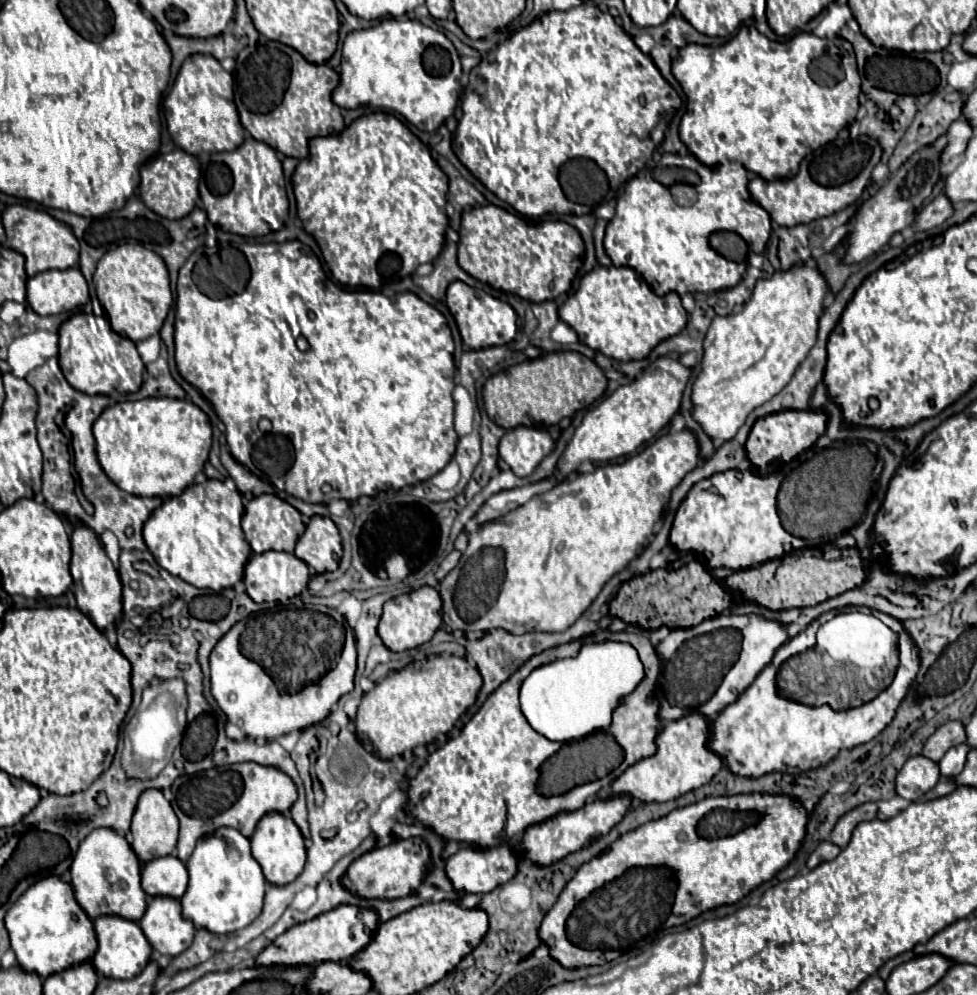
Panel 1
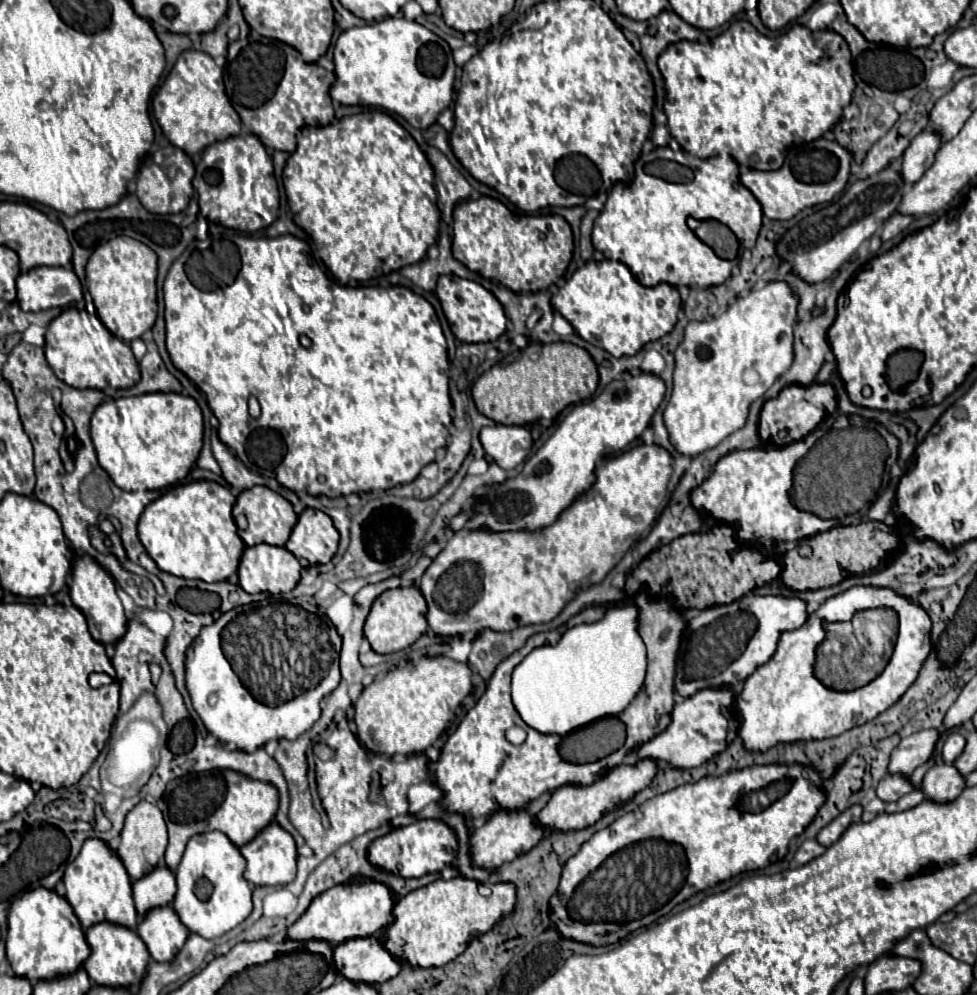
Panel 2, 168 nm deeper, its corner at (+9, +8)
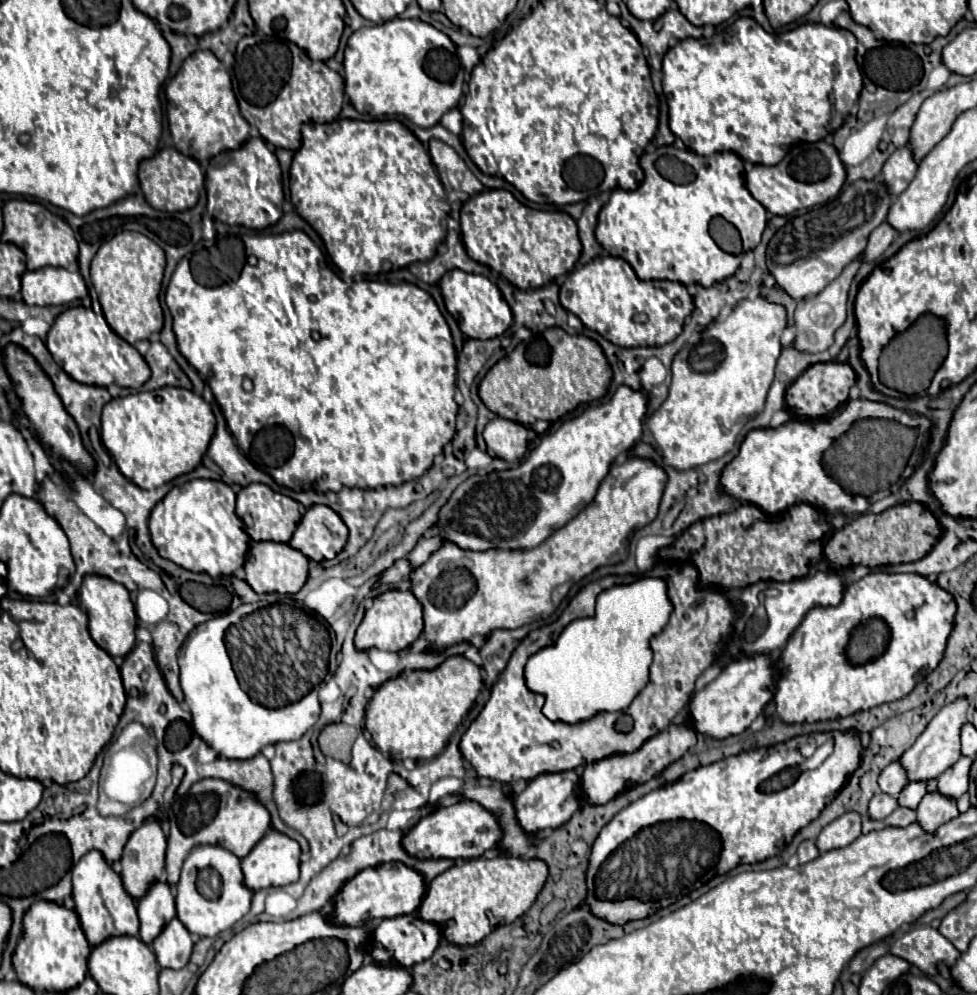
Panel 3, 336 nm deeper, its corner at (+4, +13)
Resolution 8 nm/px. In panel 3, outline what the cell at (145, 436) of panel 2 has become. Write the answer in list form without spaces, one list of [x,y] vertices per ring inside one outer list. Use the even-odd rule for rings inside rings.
[[[159,388],[113,398],[101,414],[105,448],[115,458],[119,472],[145,490],[163,486],[199,466],[213,432],[215,416],[211,406],[197,392],[185,388]]]

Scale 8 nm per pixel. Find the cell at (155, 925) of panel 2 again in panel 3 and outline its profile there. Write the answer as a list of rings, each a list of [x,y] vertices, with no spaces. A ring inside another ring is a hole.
[[[173,918],[171,922],[165,924],[161,934],[153,940],[151,948],[157,956],[157,962],[163,968],[177,970],[187,964],[193,950],[193,940],[187,928],[183,926],[183,922],[179,918]]]

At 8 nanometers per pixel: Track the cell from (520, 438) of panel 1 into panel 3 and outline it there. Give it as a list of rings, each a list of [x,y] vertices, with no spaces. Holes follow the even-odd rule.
[[[495,418],[485,426],[483,438],[493,456],[515,464],[523,460],[527,452],[527,444],[529,444],[527,434],[529,434],[527,428],[519,422],[507,418]]]

